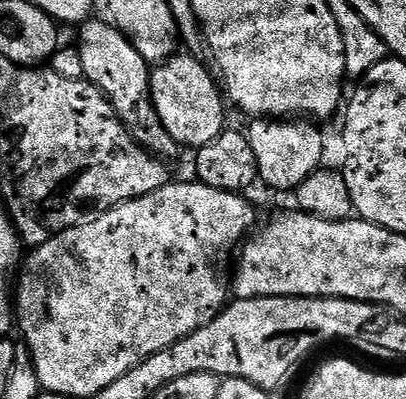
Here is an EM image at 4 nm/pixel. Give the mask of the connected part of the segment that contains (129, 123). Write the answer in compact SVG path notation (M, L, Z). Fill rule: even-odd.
M91 17L77 28L76 46L84 65L86 82L94 84L114 106L115 115L129 131L134 142L155 157L176 154L180 151L180 145L168 133L168 129L164 129L150 96L151 64L140 57L138 50L130 44L129 37L118 30L113 22L98 18Z

